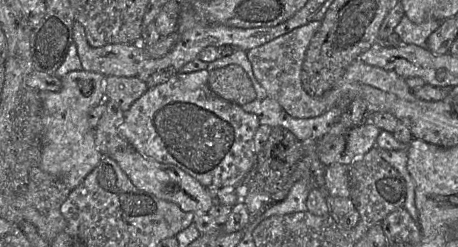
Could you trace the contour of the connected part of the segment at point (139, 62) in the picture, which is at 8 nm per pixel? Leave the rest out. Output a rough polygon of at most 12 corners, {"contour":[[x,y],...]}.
{"contour":[[73,23],[85,71],[137,77],[150,58],[140,43],[92,47]]}

